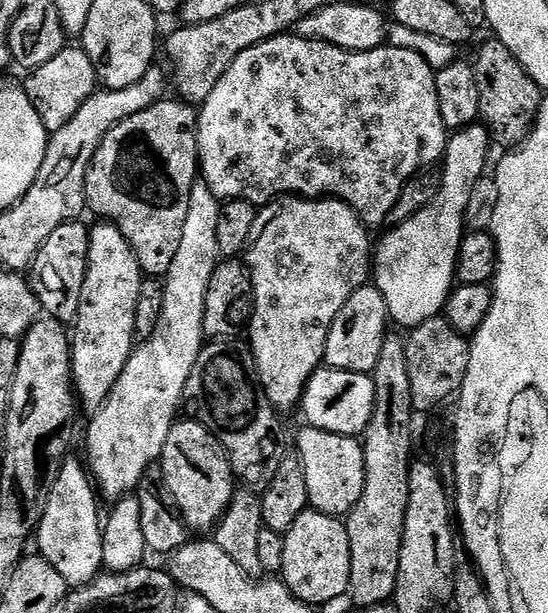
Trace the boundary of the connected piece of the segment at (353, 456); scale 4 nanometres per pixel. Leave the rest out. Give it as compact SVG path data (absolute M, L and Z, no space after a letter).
M302 426L297 435L295 454L301 458L303 477L307 477L307 493L310 508L324 515L344 517L363 497L365 484L365 462L362 440L352 435L327 433L323 429Z

